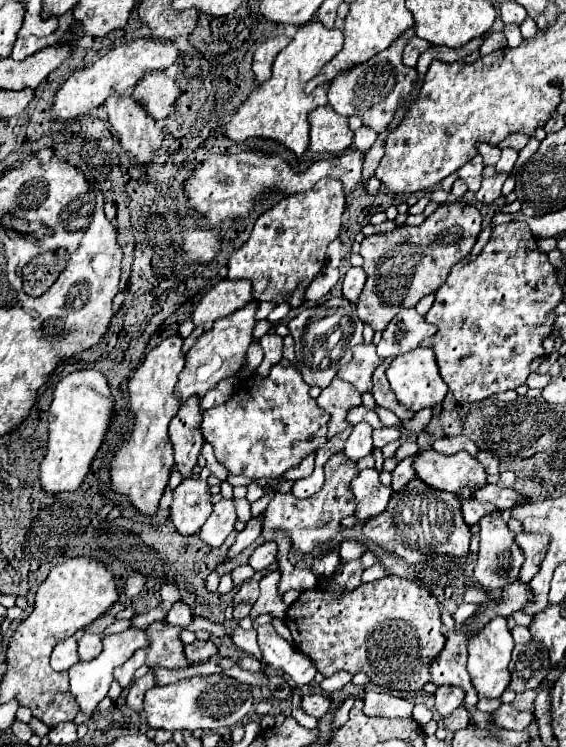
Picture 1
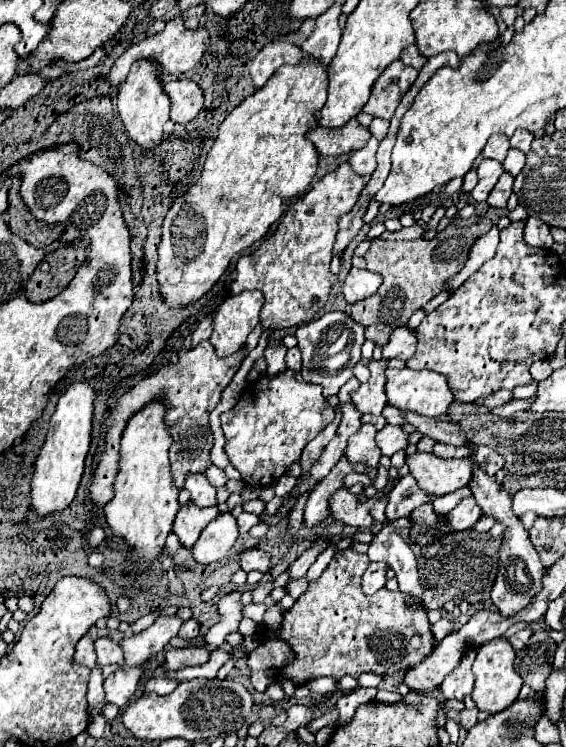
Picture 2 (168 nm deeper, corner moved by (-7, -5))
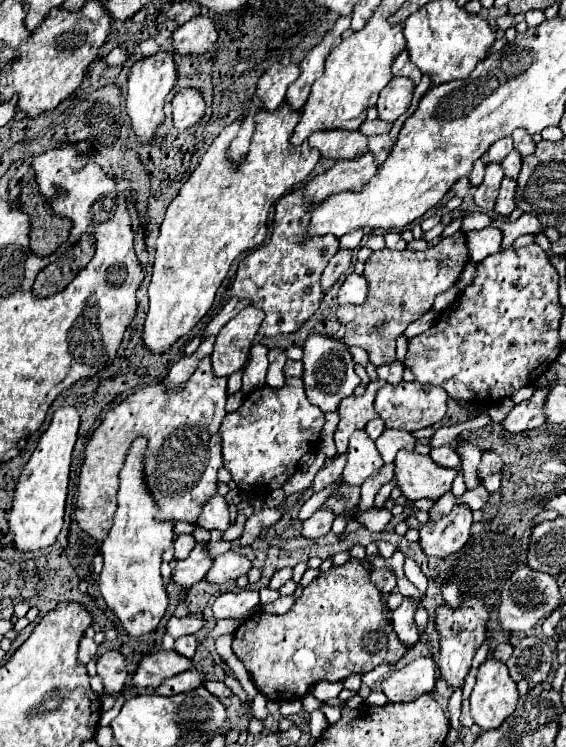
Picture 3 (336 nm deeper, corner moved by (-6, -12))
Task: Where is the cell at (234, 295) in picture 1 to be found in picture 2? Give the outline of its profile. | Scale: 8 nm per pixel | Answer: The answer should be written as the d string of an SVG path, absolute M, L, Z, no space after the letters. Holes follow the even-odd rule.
M244 291L228 297L214 315L214 333L210 337L216 355L228 357L246 345L248 333L258 325L264 295L260 291Z

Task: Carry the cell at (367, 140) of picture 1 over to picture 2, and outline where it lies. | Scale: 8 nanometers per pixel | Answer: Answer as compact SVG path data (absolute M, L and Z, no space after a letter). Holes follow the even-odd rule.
M374 119L368 129L370 129L372 135L376 135L378 141L382 141L382 139L386 137L386 133L388 133L388 127L390 127L388 121L384 121L384 119Z

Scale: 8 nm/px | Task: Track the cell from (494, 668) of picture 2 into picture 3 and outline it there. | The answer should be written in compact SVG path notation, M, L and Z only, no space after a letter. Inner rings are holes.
M487 658L477 672L477 684L471 692L471 716L481 730L499 728L517 706L517 684L509 676L505 662Z

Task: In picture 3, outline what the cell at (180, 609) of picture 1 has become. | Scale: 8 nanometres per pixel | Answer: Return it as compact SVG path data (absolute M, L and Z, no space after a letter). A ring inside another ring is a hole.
M183 636L183 638L175 640L175 652L183 654L187 658L193 658L195 646L197 646L197 638L195 636Z

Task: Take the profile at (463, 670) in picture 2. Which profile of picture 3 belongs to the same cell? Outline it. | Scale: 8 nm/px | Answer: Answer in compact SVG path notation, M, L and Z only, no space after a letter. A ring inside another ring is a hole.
M465 598L461 602L459 610L453 610L447 604L439 606L437 616L435 616L437 630L441 634L441 640L439 640L441 650L439 650L437 666L439 666L439 672L441 672L441 678L451 688L463 686L463 682L465 682L465 678L471 670L471 660L473 660L477 648L481 646L481 642L485 640L485 622L487 622L487 618L489 618L489 614L487 614L483 602L479 602L477 598Z

